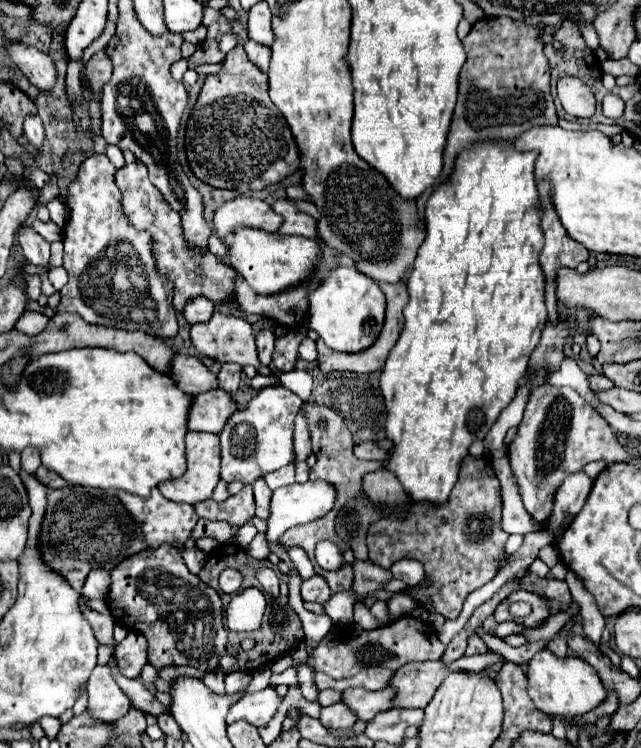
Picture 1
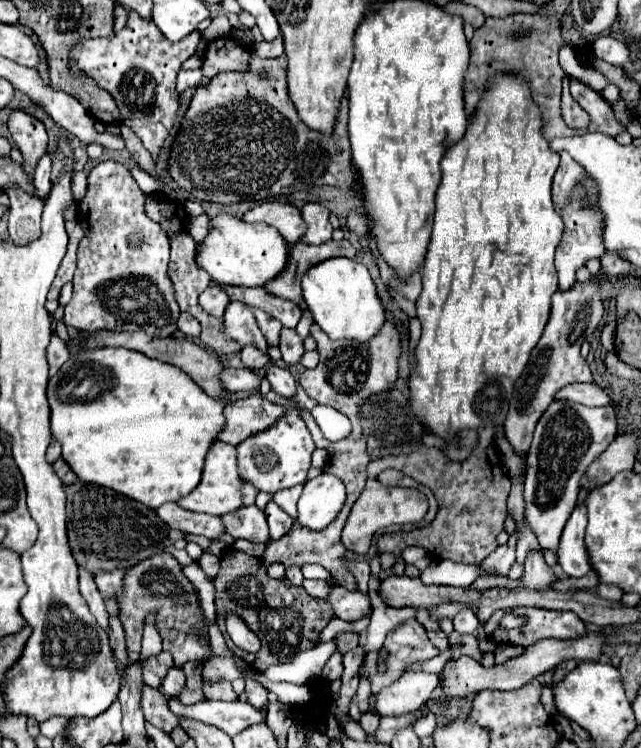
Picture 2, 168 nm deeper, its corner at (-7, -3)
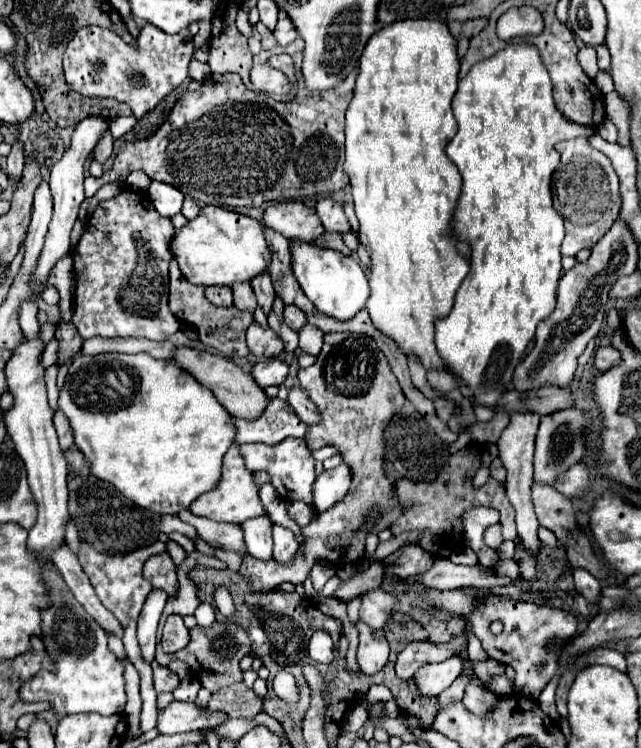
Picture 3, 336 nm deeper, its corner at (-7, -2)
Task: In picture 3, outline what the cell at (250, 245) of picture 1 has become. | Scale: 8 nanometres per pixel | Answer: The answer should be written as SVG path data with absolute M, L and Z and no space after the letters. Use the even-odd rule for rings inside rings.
M219 206L201 208L197 218L175 232L169 250L177 260L181 274L197 286L231 286L235 282L251 280L265 272L271 260L261 222Z

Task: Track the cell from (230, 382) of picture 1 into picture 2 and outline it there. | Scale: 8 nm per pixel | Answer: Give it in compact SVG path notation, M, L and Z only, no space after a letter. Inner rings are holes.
M247 345L247 347L243 347L243 351L241 351L241 363L243 363L243 367L247 367L249 371L255 371L255 373L259 373L265 365L267 365L267 355L263 355L259 349L255 349L255 347L251 347L251 345Z

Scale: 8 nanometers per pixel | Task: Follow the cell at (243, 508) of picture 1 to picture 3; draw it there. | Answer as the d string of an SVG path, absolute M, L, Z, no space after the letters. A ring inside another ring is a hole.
M267 516L251 518L241 524L245 532L245 542L247 550L253 558L259 560L269 560L273 554L273 538L271 538L271 526L273 522Z

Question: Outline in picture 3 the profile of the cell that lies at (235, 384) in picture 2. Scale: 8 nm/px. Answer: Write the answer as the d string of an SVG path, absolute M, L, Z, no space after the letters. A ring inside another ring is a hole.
M269 358L265 362L259 362L253 366L253 372L251 376L255 378L255 382L261 386L261 388L267 388L271 384L283 384L285 378L289 376L289 364L285 364L283 360L279 358Z

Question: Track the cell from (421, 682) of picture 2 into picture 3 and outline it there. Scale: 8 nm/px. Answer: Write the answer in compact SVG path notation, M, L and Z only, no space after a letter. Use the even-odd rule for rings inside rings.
M453 656L453 658L445 660L445 662L439 662L439 664L423 666L415 674L419 692L423 696L439 696L461 674L461 666L463 666L461 656Z

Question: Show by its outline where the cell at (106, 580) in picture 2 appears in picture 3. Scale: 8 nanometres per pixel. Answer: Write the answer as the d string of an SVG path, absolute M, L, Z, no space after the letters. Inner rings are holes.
M81 540L81 548L79 548L79 562L85 570L85 574L89 576L101 604L111 610L115 614L115 618L121 622L121 626L125 628L125 636L123 636L123 644L125 644L125 650L127 650L127 656L129 660L133 662L133 666L139 670L139 676L141 676L141 698L143 698L143 710L141 710L141 730L147 732L151 728L155 728L157 724L157 692L153 688L153 672L151 672L151 666L147 662L143 662L143 654L139 650L139 644L137 644L137 618L139 618L139 612L143 608L143 602L147 598L147 594L153 590L153 586L143 578L141 574L141 568L143 568L143 550L133 550L131 554L115 554L115 556L107 556L107 554L99 554L95 548L87 546L83 540Z

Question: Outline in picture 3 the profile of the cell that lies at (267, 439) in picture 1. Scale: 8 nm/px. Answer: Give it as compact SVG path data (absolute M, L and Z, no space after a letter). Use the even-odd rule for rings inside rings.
M287 438L277 446L265 446L265 444L241 444L239 452L243 454L245 466L251 472L265 470L271 476L271 484L275 486L277 494L281 498L287 498L287 502L303 500L311 506L311 486L315 482L315 458L311 456L311 450L307 444L299 438Z

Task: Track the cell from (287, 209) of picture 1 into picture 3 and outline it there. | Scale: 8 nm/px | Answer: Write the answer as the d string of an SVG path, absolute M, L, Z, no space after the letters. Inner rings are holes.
M331 198L317 202L317 214L327 232L351 232L351 224L343 212L343 206Z

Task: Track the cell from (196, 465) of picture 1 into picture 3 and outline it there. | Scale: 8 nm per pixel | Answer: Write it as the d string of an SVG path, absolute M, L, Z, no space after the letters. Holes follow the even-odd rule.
M235 444L229 448L229 452L223 458L223 476L221 476L219 486L211 490L209 494L203 494L201 498L197 498L189 510L195 516L203 516L215 522L235 522L235 524L243 524L247 518L257 518L265 514L253 474L245 468L245 462Z

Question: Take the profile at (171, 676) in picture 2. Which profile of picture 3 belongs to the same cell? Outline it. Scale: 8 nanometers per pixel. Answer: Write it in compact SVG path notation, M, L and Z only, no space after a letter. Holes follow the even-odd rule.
M189 674L187 678L181 680L181 684L179 684L179 688L173 692L173 696L175 696L175 700L179 700L179 702L195 702L199 688L201 688L199 682L195 682L195 678L191 678L191 674Z

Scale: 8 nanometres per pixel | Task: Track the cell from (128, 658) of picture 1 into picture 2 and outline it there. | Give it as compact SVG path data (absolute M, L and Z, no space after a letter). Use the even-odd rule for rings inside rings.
M161 651L159 655L141 659L141 663L143 663L143 683L149 687L159 687L167 669L173 667L171 653L167 653L167 651Z

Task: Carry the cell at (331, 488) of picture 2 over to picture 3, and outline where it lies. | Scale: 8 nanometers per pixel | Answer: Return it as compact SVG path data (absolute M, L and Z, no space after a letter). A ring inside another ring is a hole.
M341 462L333 470L325 470L313 486L313 508L319 514L329 510L333 504L345 498L349 486L351 486L351 468L345 462Z

